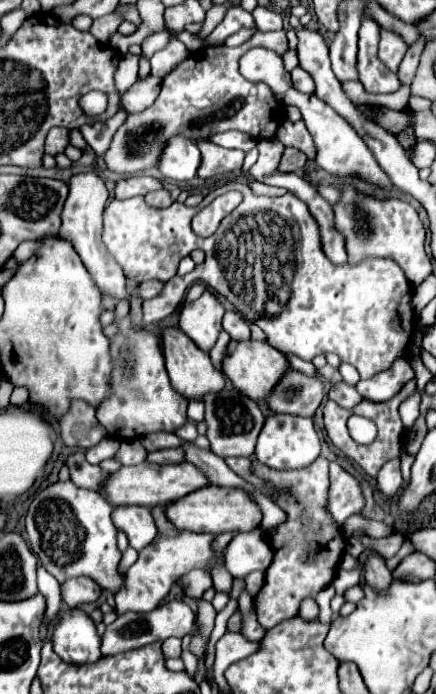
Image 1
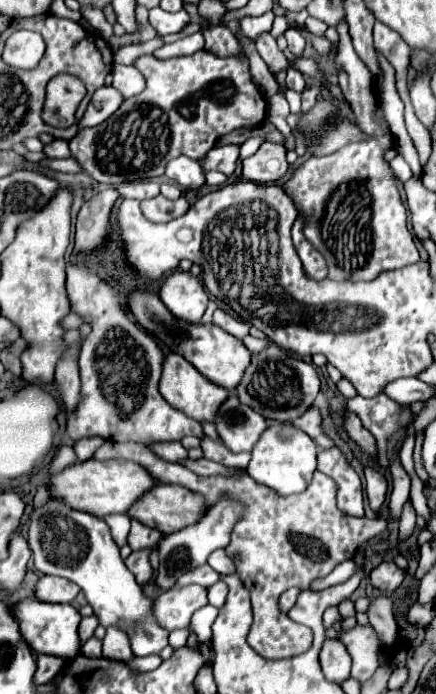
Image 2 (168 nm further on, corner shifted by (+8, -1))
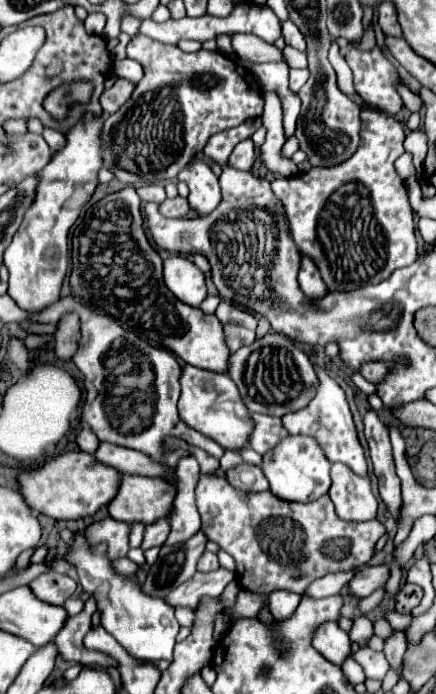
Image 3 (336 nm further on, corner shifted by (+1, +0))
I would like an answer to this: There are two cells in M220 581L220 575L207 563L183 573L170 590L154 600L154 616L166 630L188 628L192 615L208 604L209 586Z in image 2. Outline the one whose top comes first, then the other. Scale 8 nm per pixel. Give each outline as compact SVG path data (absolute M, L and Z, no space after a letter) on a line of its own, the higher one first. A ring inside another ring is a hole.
M205 563L183 573L179 577L176 586L183 587L189 584L196 584L198 586L204 586L204 588L209 588L212 584L216 584L217 581L220 581L219 573L213 570L209 564Z
M176 585L159 593L154 600L154 616L166 630L188 628L192 615L208 604L208 590L204 586Z

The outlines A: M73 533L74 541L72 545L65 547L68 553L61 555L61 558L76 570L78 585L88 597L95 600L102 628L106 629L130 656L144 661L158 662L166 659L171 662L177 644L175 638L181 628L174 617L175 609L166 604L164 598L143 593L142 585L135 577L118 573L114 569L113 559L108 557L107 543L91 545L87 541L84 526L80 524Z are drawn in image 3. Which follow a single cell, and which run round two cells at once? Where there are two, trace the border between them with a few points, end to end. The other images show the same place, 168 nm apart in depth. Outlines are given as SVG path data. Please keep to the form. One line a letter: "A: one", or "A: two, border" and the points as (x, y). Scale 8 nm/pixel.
A: one

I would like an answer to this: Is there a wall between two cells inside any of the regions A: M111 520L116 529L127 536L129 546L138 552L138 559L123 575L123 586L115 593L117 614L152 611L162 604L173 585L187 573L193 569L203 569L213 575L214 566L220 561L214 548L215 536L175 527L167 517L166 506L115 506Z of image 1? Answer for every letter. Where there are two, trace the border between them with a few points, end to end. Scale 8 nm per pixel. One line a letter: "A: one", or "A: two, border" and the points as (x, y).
A: two, border (150, 508), (149, 512), (156, 528), (156, 535), (151, 542), (137, 551)

